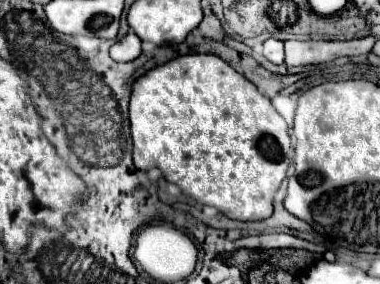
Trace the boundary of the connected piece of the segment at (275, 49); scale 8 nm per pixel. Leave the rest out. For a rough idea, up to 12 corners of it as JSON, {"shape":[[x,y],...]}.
{"shape":[[263,42],[263,56],[273,64],[283,64],[283,42]]}

